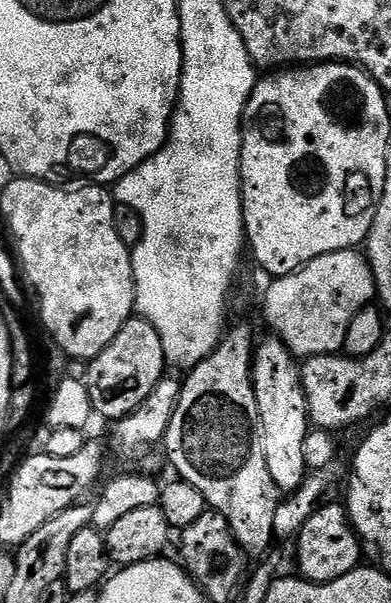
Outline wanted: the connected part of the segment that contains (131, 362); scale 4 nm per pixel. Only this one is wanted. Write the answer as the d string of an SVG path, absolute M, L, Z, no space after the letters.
M133 315L125 323L125 327L117 331L113 343L109 343L105 351L91 358L86 366L85 382L94 412L98 416L111 417L110 419L129 416L134 409L141 407L149 399L157 383L163 380L167 368L165 351L161 335L157 335L157 327L153 327L151 321Z

